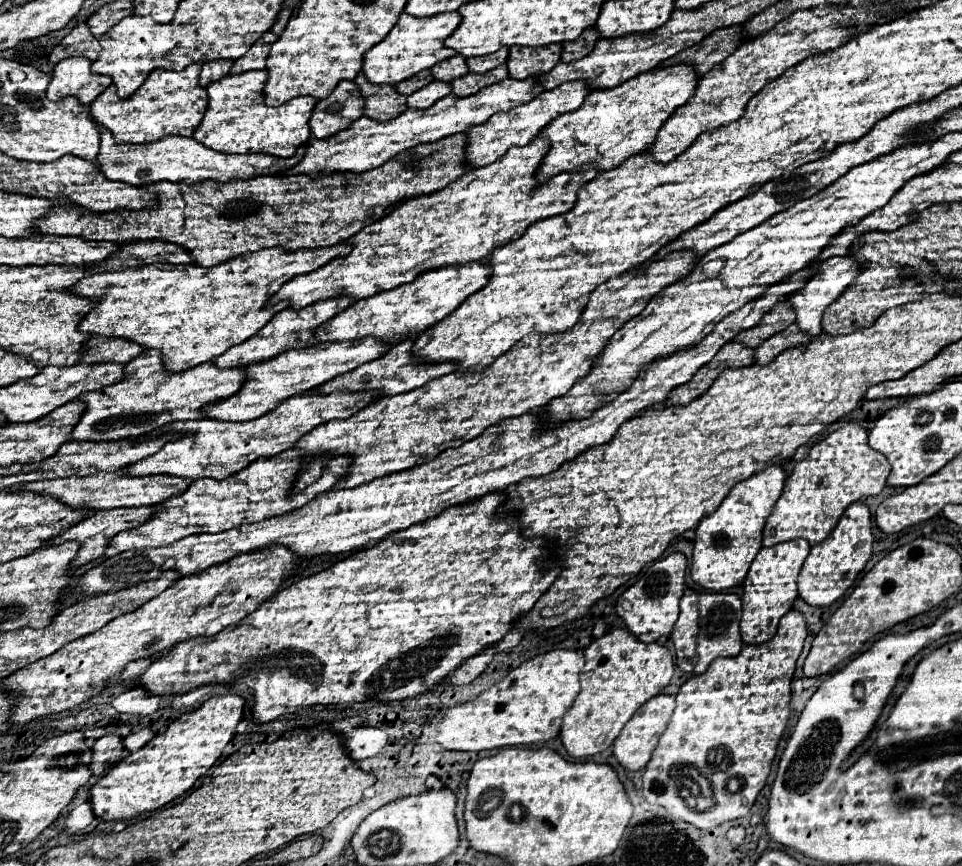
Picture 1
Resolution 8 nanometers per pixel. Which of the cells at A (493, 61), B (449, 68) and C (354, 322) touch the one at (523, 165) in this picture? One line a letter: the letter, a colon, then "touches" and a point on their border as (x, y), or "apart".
A: apart
B: apart
C: touches (420, 274)

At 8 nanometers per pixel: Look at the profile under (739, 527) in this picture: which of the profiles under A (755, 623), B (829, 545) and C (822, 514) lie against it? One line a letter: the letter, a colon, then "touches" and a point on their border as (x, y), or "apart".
A: touches (750, 565)
B: apart
C: touches (771, 510)

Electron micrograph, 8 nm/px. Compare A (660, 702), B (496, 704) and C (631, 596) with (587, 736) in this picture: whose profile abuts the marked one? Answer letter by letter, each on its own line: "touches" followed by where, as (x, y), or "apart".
A: touches (633, 714)
B: touches (571, 704)
C: touches (638, 639)

